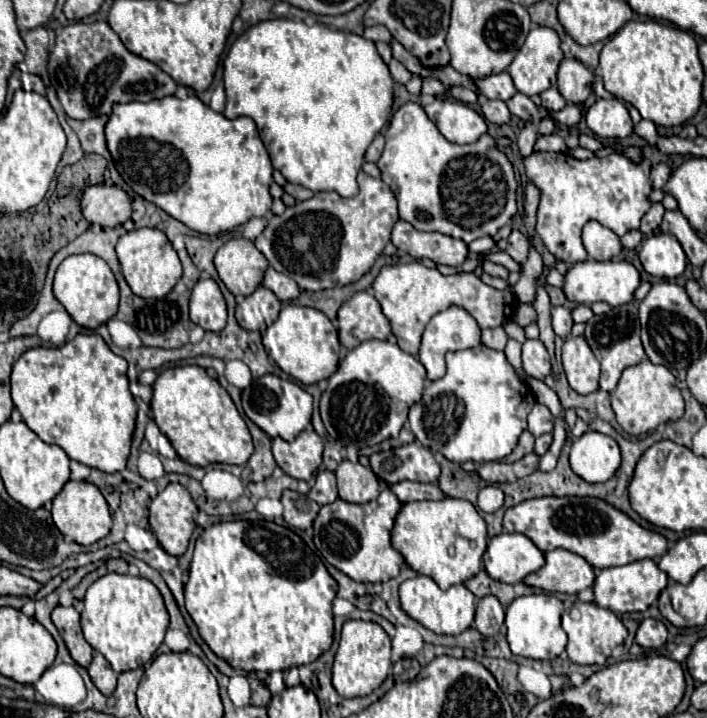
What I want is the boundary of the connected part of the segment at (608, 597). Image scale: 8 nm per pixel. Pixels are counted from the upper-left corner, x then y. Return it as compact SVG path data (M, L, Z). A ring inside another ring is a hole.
M637 560L617 568L605 568L605 570L599 570L595 578L595 586L593 586L595 604L601 608L609 608L617 614L635 612L635 610L643 612L659 598L667 582L669 582L669 576L663 570L659 570L655 560Z

